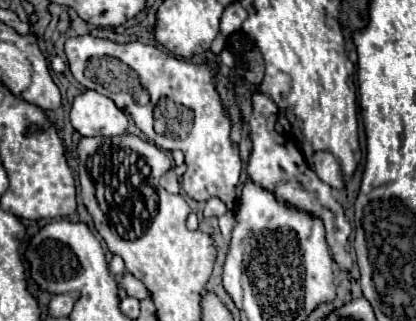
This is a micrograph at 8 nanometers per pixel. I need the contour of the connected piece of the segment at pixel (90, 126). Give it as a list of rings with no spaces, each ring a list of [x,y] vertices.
[[[86,89],[74,97],[70,107],[70,123],[84,137],[112,137],[128,129],[128,119],[116,103],[92,89]]]

